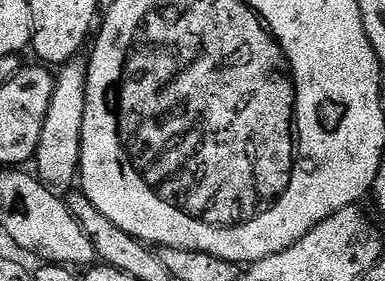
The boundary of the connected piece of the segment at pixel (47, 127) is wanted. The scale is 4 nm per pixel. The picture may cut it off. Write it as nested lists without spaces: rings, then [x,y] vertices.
[[[75,57],[57,68],[54,92],[48,105],[48,117],[44,117],[44,129],[40,133],[38,152],[33,162],[38,163],[37,178],[47,187],[59,189],[75,182],[82,162],[82,126],[84,125],[84,105],[86,104],[85,58]]]

